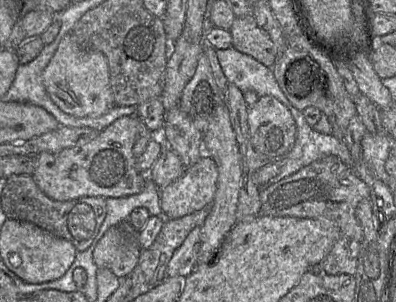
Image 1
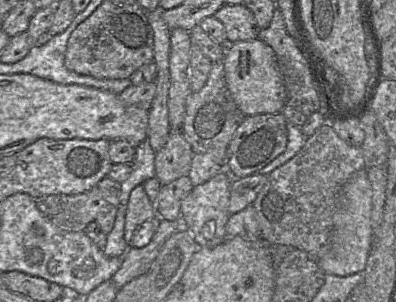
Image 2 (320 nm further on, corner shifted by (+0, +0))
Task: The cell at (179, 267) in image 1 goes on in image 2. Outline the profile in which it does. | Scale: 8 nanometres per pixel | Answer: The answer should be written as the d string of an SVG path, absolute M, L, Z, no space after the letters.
M259 173L243 178L233 178L230 186L229 213L233 215L252 205L267 179L268 175Z

